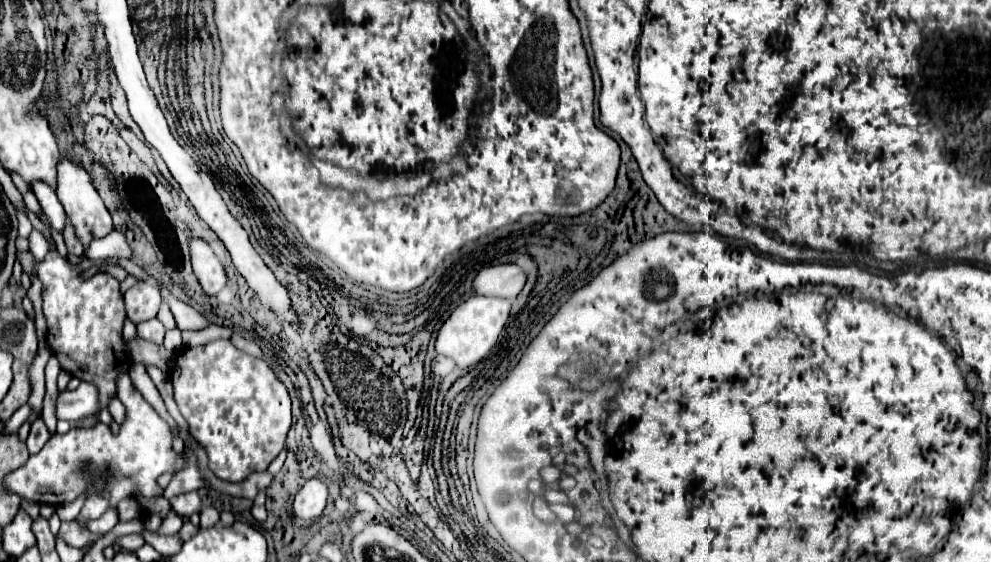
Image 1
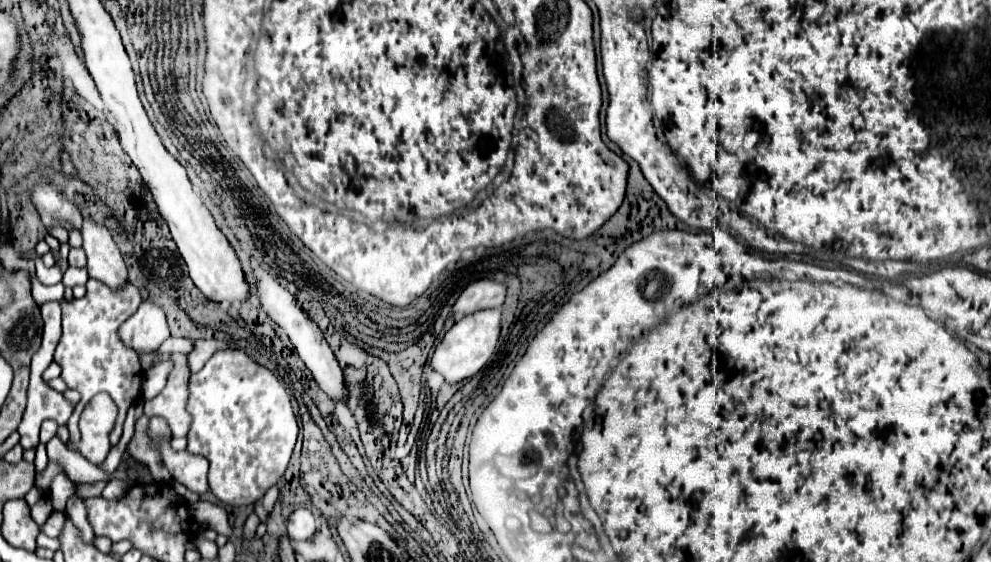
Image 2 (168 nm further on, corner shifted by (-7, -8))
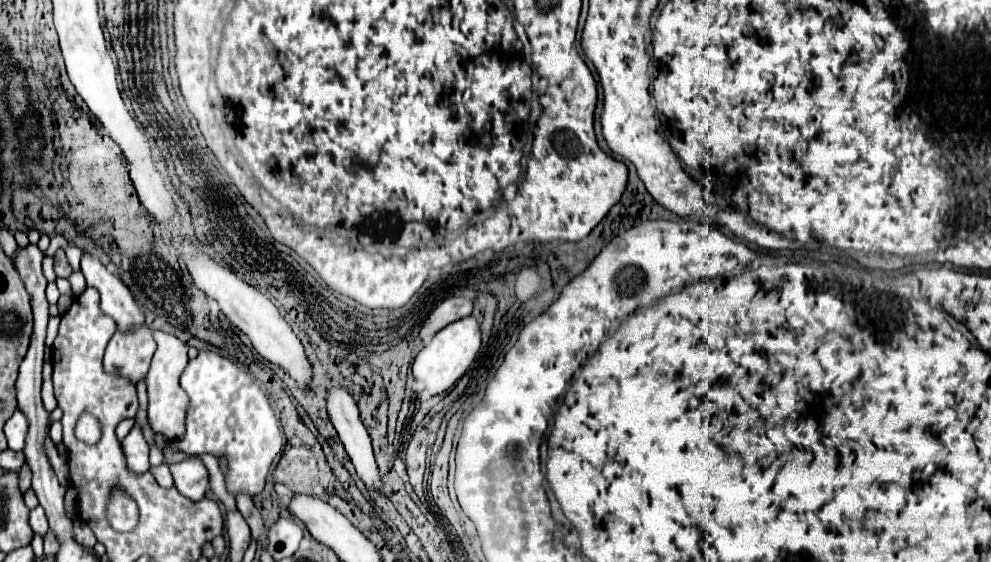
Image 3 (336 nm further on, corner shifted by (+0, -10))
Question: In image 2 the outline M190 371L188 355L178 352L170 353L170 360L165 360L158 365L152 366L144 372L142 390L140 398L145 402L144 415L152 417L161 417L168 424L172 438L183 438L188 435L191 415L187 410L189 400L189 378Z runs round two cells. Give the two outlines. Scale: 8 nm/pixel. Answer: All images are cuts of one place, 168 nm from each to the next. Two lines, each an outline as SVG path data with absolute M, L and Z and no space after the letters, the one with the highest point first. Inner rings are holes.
M178 352L170 353L172 368L167 376L167 382L153 399L145 402L144 415L161 417L168 424L172 438L183 438L188 435L191 415L187 410L189 400L190 371L188 355Z
M165 360L144 372L142 390L139 396L144 402L150 401L157 396L158 393L161 393L167 382L167 376L171 368L172 362Z

